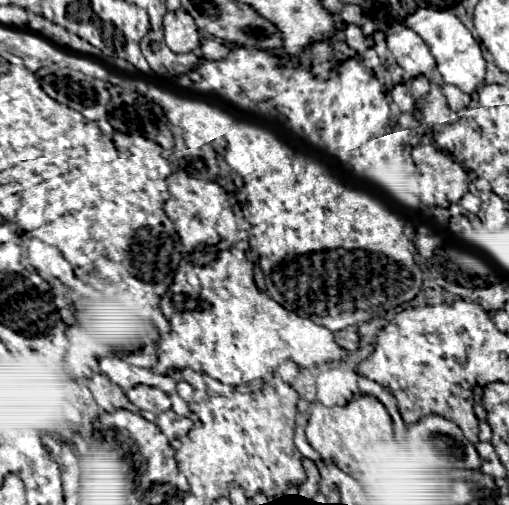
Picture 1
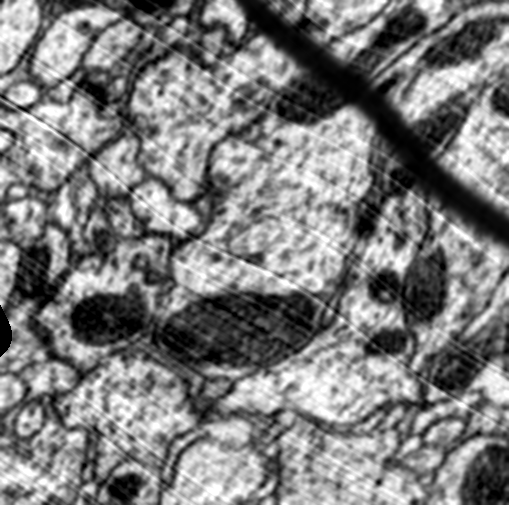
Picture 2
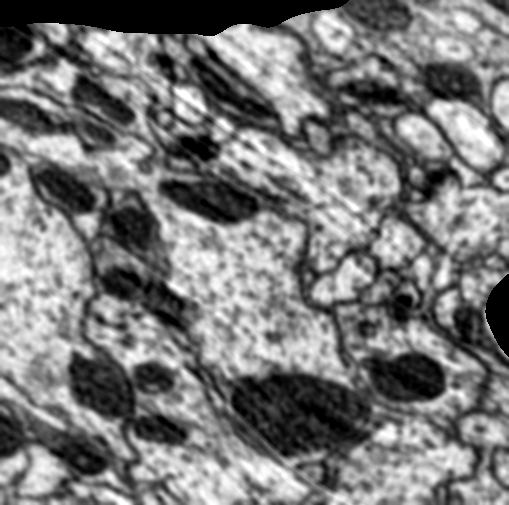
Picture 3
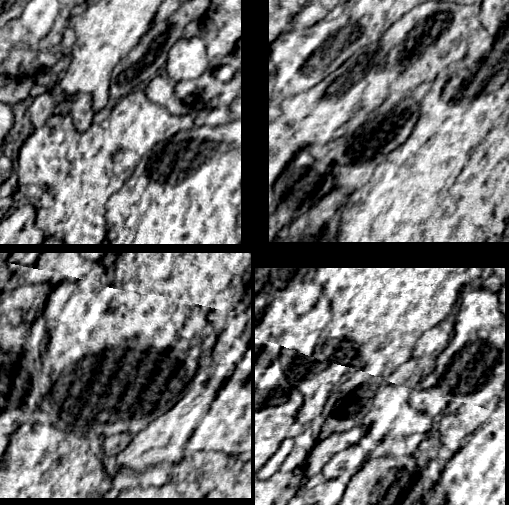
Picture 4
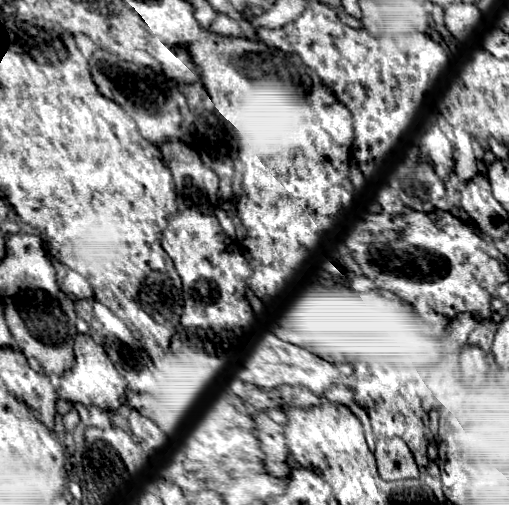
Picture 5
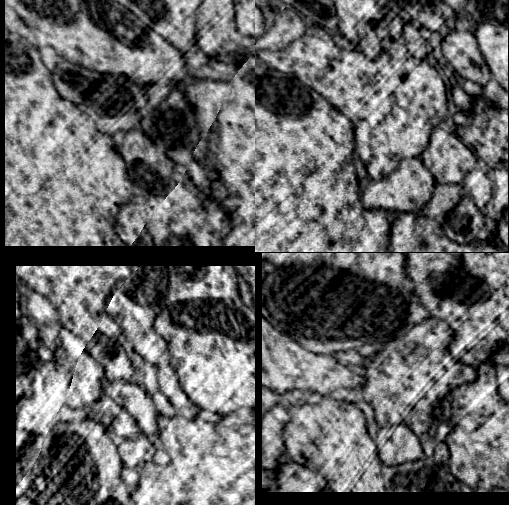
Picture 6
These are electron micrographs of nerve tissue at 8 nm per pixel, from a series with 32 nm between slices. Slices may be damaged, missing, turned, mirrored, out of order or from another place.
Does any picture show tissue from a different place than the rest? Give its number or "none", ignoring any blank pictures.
none

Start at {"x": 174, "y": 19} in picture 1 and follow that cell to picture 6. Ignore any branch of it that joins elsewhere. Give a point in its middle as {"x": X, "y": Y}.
{"x": 254, "y": 19}

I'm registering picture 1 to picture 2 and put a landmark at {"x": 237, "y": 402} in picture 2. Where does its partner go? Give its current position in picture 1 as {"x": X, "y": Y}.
{"x": 333, "y": 353}

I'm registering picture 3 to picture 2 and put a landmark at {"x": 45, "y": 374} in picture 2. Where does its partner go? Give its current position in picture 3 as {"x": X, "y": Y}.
{"x": 485, "y": 423}

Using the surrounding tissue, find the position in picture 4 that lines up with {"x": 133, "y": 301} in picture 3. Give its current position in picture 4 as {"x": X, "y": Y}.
{"x": 283, "y": 294}

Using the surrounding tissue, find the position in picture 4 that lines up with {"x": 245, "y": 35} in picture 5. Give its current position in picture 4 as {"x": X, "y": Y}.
{"x": 202, "y": 123}

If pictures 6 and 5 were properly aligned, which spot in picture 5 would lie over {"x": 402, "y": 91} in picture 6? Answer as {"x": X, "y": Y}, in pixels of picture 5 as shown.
{"x": 406, "y": 71}

